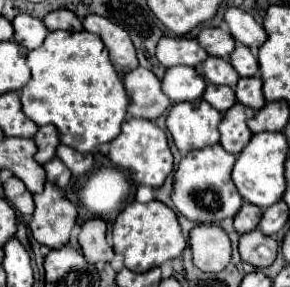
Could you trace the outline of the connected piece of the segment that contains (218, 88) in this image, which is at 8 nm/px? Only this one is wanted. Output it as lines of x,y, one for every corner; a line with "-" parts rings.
208,85
208,87
206,87
206,93
204,93
204,99
206,99
214,109
218,109
220,113
228,111
228,109
236,103
234,89
228,87
228,85

